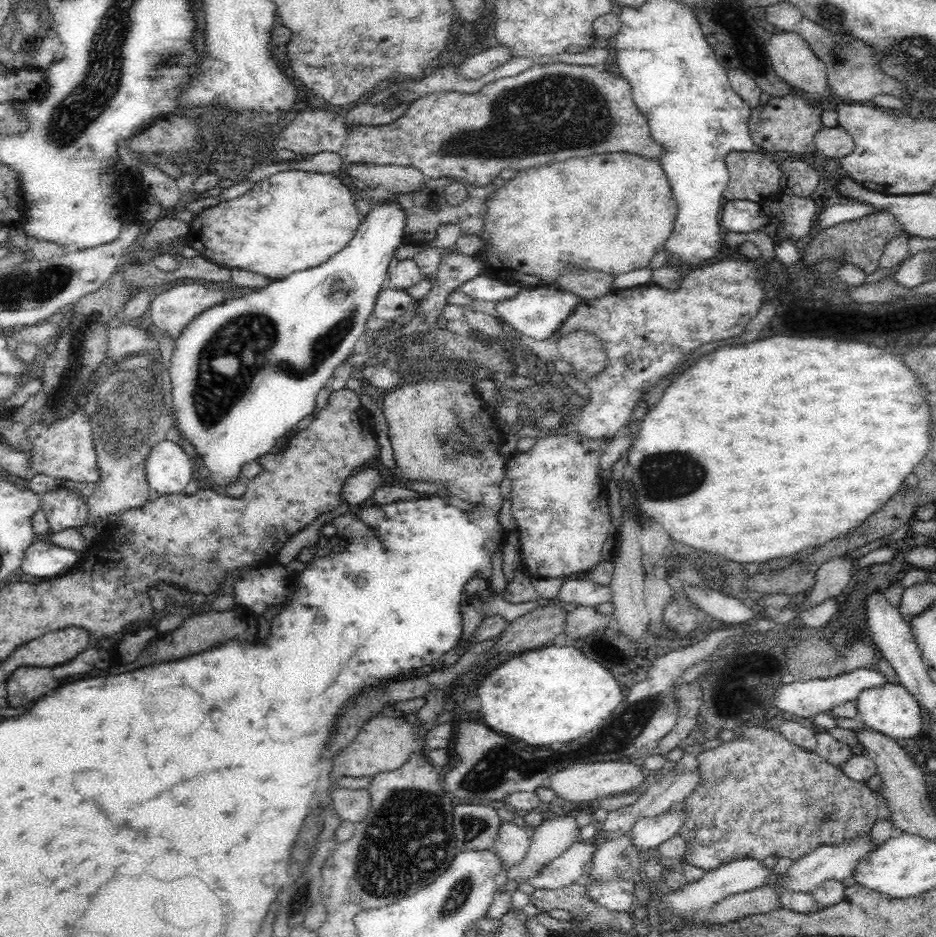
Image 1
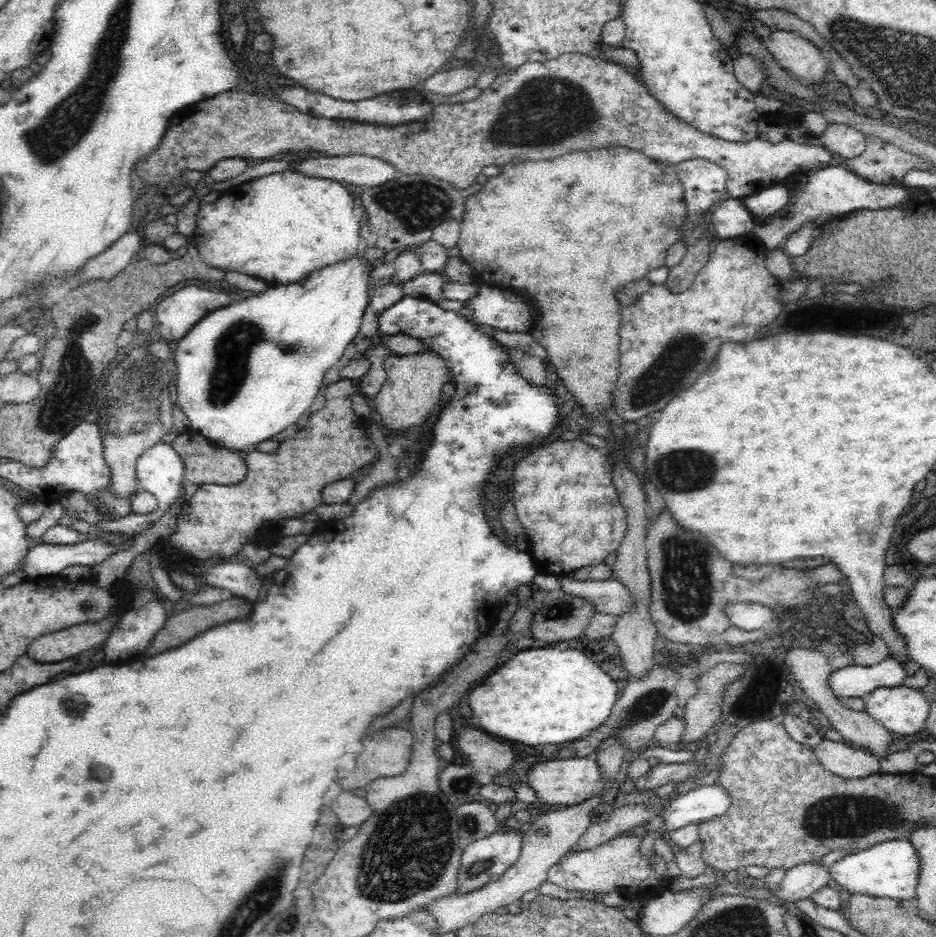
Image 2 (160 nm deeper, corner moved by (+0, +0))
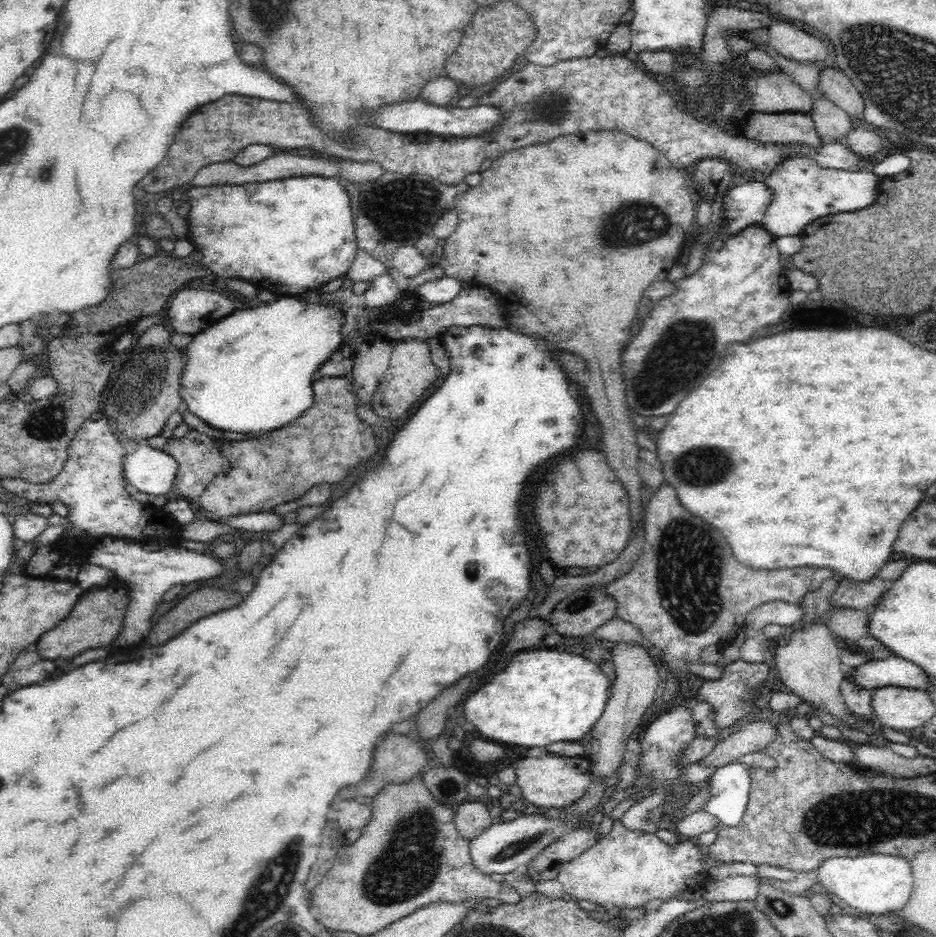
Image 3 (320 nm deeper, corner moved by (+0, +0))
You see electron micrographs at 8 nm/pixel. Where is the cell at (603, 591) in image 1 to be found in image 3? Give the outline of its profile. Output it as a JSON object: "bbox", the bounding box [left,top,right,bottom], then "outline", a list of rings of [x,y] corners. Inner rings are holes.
{"bbox":[604,483,832,670],"outline":[[[668,483],[651,495],[644,520],[645,537],[642,556],[628,574],[604,587],[605,592],[617,603],[616,617],[633,624],[660,653],[669,668],[688,670],[690,664],[704,663],[702,653],[709,646],[724,650],[731,636],[742,633],[746,617],[755,608],[772,601],[793,602],[800,605],[806,592],[817,590],[823,580],[832,577],[828,568],[802,566],[780,570],[745,567],[734,558],[726,538],[702,518],[689,513],[681,505],[677,490]]]}

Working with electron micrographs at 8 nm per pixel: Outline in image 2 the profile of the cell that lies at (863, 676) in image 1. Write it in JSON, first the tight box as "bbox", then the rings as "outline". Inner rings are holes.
{"bbox":[827,656,906,699],"outline":[[[889,656],[871,666],[852,664],[836,669],[827,682],[840,699],[844,696],[865,698],[878,688],[904,685],[906,677],[904,665]]]}

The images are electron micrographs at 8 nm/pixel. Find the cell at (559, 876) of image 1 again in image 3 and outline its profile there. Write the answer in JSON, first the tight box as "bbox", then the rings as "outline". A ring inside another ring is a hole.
{"bbox":[557,820,712,912],"outline":[[[619,820],[613,822],[611,832],[597,841],[594,846],[564,863],[557,874],[557,880],[571,900],[588,901],[604,909],[604,912],[608,912],[614,908],[641,908],[653,900],[662,902],[678,900],[685,893],[701,890],[702,886],[706,886],[706,883],[711,880],[708,870],[712,864],[705,848],[698,843],[696,838],[678,837],[674,844],[667,843],[655,834],[626,829]]]}

